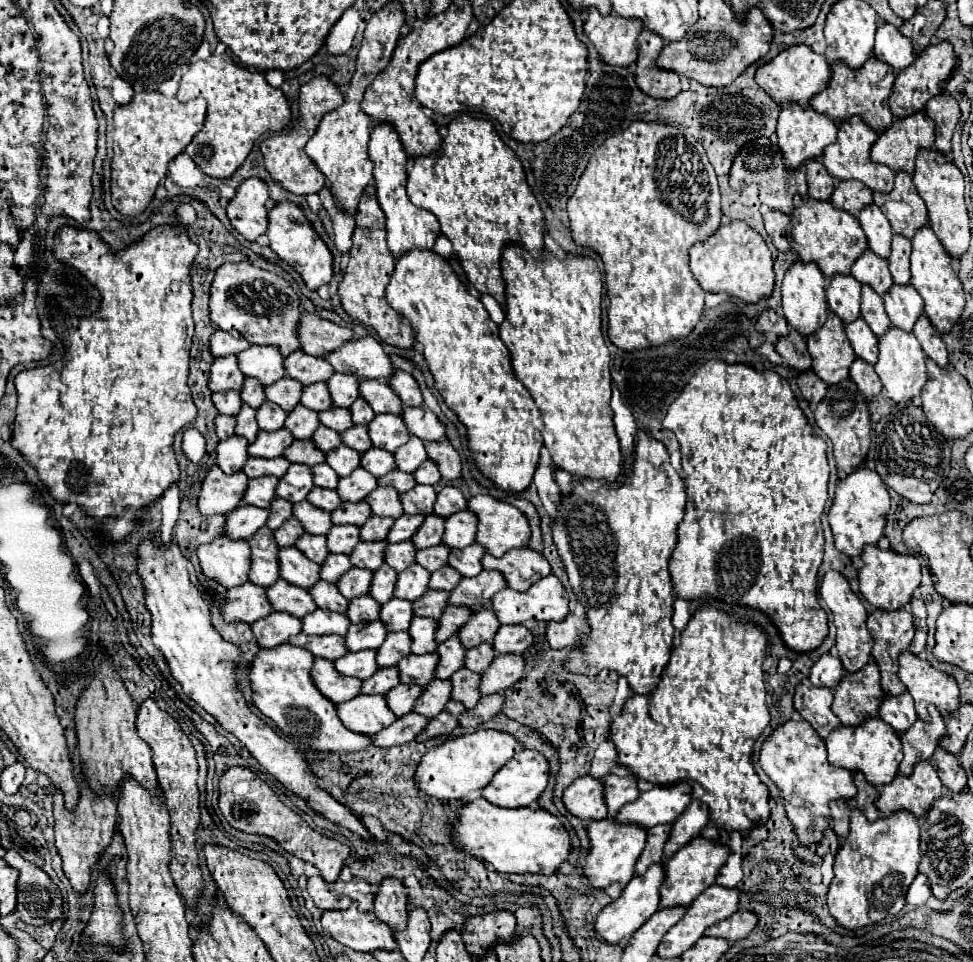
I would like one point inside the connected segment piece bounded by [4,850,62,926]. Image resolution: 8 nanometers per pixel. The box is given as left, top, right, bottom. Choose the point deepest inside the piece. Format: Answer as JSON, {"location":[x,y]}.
{"location":[39,901]}

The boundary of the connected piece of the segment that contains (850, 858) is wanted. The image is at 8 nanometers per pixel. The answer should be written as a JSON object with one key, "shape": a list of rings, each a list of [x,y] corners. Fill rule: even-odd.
{"shape":[[[852,810],[850,834],[834,860],[834,880],[828,890],[828,910],[838,926],[858,930],[898,914],[906,904],[906,892],[918,876],[920,824],[910,812],[868,822],[860,810]]]}

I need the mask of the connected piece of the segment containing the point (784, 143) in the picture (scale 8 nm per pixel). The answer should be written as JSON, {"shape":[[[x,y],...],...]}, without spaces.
{"shape":[[[798,104],[784,106],[782,112],[780,112],[780,118],[778,118],[778,130],[776,130],[776,134],[778,134],[778,146],[782,150],[782,158],[786,162],[786,170],[792,174],[806,160],[822,156],[824,148],[836,142],[836,130],[838,130],[836,124],[828,116],[818,114],[812,108],[804,110]]]}

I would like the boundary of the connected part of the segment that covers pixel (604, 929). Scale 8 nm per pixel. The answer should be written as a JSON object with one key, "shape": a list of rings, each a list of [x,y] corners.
{"shape":[[[662,862],[660,864],[652,864],[648,868],[648,872],[644,876],[634,876],[628,886],[624,888],[622,896],[618,900],[614,900],[612,904],[608,904],[596,918],[594,924],[594,936],[606,944],[620,944],[626,942],[656,910],[658,910],[658,886],[662,886]]]}

